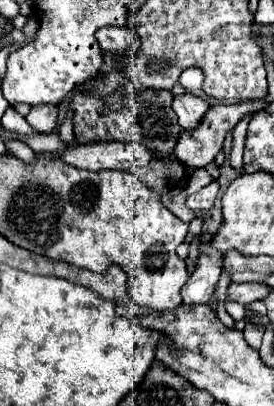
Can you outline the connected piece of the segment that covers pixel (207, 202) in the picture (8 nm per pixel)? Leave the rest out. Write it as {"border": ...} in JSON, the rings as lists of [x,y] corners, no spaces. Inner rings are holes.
{"border":[[[212,181],[212,183],[206,185],[204,189],[200,189],[198,193],[194,193],[194,195],[188,197],[188,207],[190,207],[194,213],[202,213],[204,219],[210,219],[210,217],[212,217],[212,209],[214,209],[216,193],[218,193],[218,183]]]}

